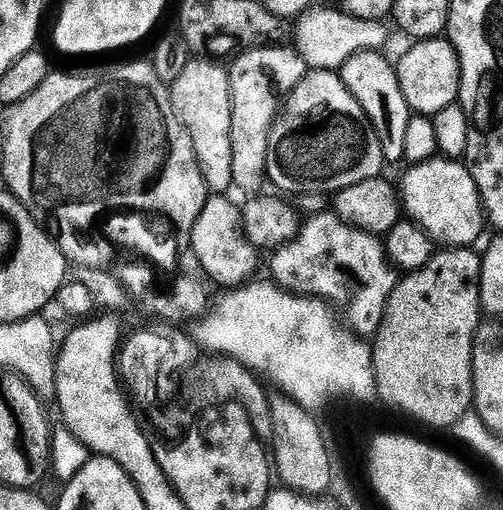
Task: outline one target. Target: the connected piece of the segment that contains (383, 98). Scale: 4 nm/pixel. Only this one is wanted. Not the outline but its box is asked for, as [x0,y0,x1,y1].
[339,51,411,163]

